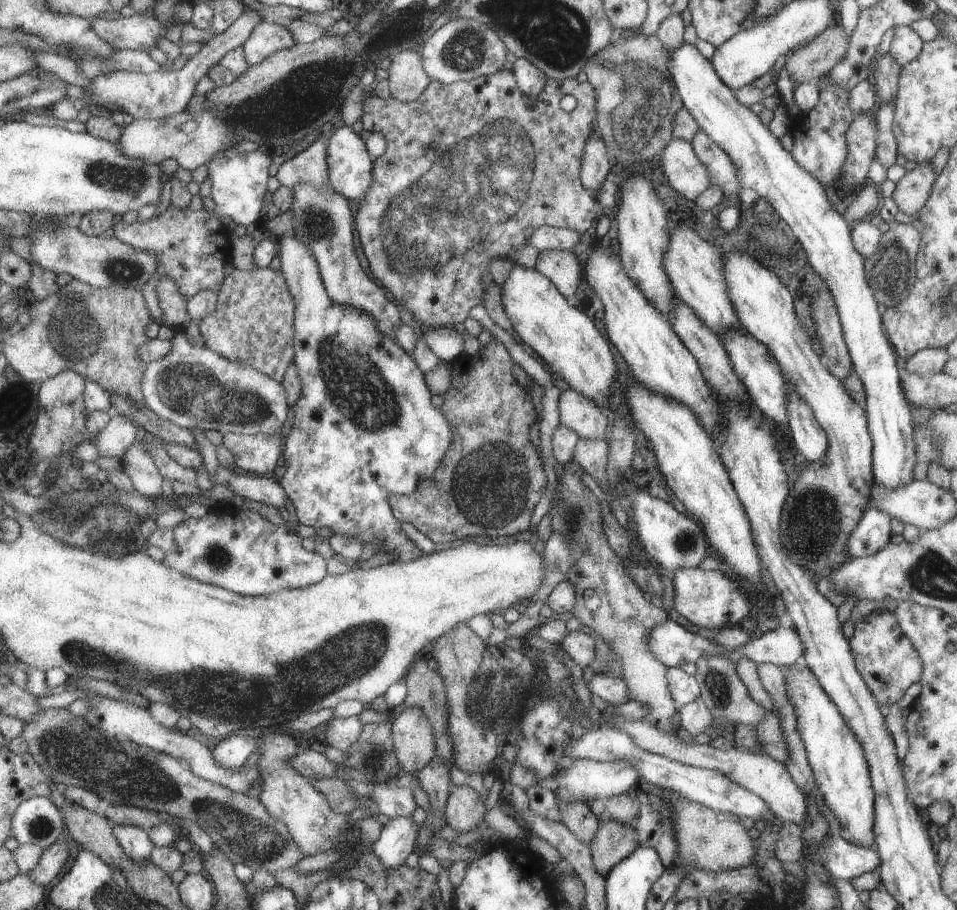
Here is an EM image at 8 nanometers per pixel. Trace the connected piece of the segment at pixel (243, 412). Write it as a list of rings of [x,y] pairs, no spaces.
[[[184,334],[173,336],[173,349],[159,361],[147,364],[142,378],[142,392],[145,404],[160,418],[168,419],[174,424],[189,429],[217,430],[239,435],[255,435],[258,433],[271,435],[280,432],[282,424],[288,416],[289,402],[282,383],[256,367],[240,361],[233,361],[222,356],[211,348],[191,345]]]

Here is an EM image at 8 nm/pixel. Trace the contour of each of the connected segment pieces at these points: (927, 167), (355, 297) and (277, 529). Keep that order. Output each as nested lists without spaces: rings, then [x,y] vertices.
[[[918,163],[919,166],[904,176],[896,183],[892,194],[894,202],[901,208],[904,214],[920,213],[921,208],[929,200],[933,192],[934,181],[937,180],[932,172],[930,163]]]
[[[309,182],[293,188],[291,216],[294,228],[291,233],[313,252],[329,297],[335,303],[371,314],[377,322],[379,333],[396,337],[394,328],[402,324],[397,303],[391,302],[385,294],[386,290],[372,282],[370,276],[362,270],[354,250],[354,214],[346,197],[336,192],[331,184],[321,188],[318,198],[315,192],[317,186]]]
[[[229,503],[215,505],[213,508],[210,508],[210,511],[208,511],[202,518],[189,517],[187,520],[176,525],[173,531],[175,543],[169,551],[165,551],[165,556],[162,560],[165,565],[172,567],[174,570],[177,570],[187,577],[195,578],[203,583],[212,583],[238,594],[246,596],[268,596],[272,593],[278,593],[279,590],[282,589],[303,589],[320,582],[323,578],[326,578],[326,575],[328,574],[328,572],[326,572],[326,560],[324,560],[319,553],[316,553],[316,551],[306,552],[306,550],[302,548],[302,540],[300,540],[300,536],[298,536],[294,530],[290,530],[286,525],[278,526],[270,523],[256,511],[245,509],[244,506],[238,508]]]

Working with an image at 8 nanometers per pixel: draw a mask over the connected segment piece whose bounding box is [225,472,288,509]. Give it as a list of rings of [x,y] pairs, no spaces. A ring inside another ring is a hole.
[[[244,472],[238,474],[228,485],[231,490],[234,490],[238,496],[242,498],[250,498],[256,502],[264,504],[272,504],[274,508],[282,508],[286,506],[288,498],[284,487],[273,477],[260,475],[250,475]]]

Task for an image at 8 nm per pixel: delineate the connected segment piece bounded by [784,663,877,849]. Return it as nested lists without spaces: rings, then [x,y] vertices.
[[[794,663],[784,671],[790,702],[794,705],[798,730],[807,750],[807,759],[825,804],[836,815],[840,823],[839,834],[849,843],[867,849],[875,848],[876,795],[872,774],[865,750],[857,735],[842,718],[836,703],[826,694],[817,675],[808,667]]]

